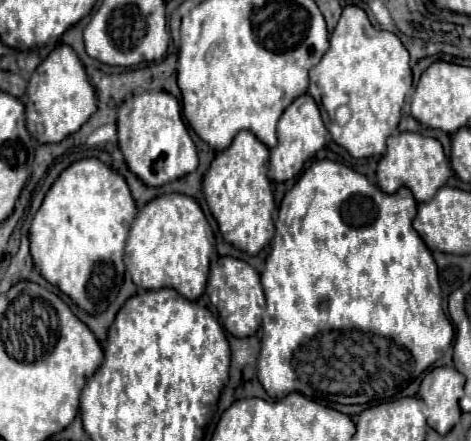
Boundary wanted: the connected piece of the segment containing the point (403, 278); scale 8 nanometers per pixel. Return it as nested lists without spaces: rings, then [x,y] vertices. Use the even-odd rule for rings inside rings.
[[[315,161],[311,163],[299,181],[293,185],[291,191],[285,193],[281,207],[275,219],[275,233],[271,241],[271,253],[265,261],[265,271],[261,273],[261,283],[265,291],[266,311],[257,337],[261,348],[259,363],[257,363],[257,377],[269,397],[281,399],[287,393],[301,393],[303,397],[331,405],[355,405],[355,403],[385,403],[395,399],[413,379],[417,379],[427,367],[431,367],[451,345],[453,341],[453,325],[445,317],[441,309],[441,287],[439,287],[438,267],[433,261],[431,251],[419,239],[417,231],[413,229],[413,219],[417,215],[417,201],[409,193],[409,189],[399,189],[395,195],[383,193],[377,185],[369,183],[365,175],[335,163],[335,161]]]

